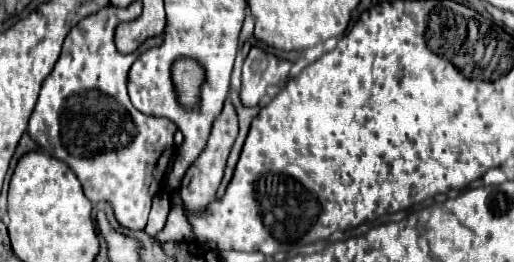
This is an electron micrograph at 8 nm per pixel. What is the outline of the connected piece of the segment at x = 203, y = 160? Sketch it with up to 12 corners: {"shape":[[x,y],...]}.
{"shape":[[227,101],[205,149],[183,177],[189,213],[213,203],[239,133]]}

